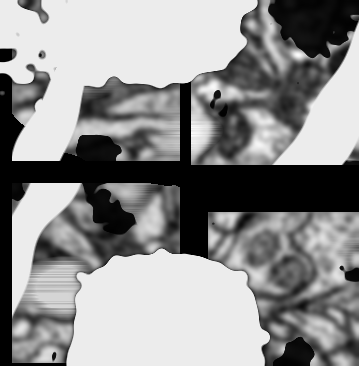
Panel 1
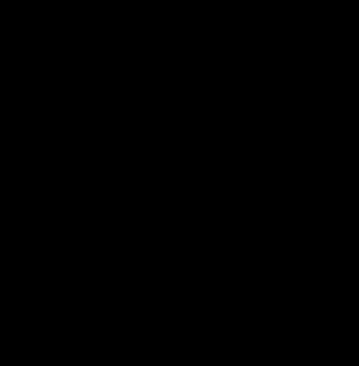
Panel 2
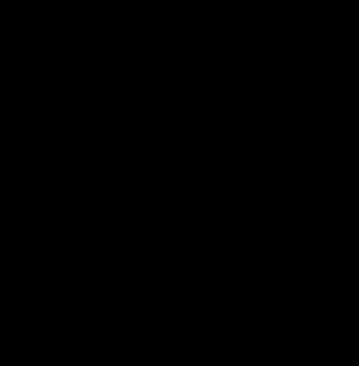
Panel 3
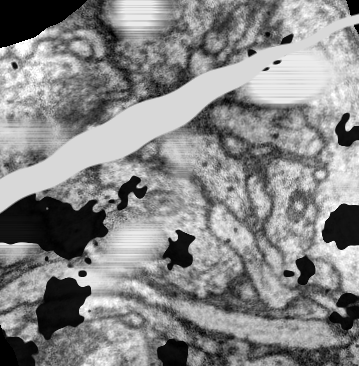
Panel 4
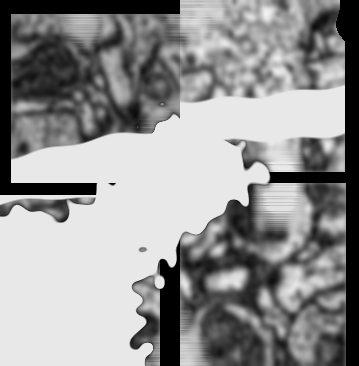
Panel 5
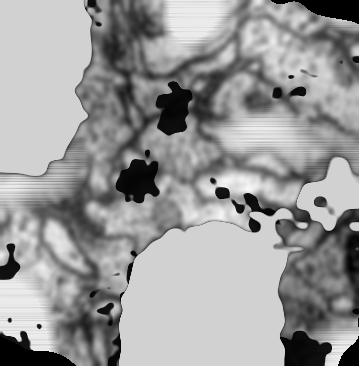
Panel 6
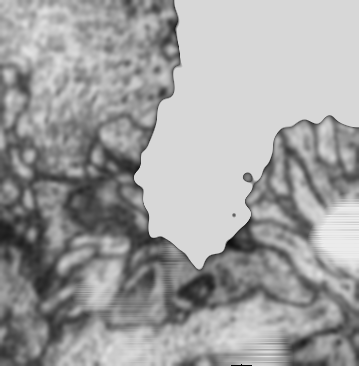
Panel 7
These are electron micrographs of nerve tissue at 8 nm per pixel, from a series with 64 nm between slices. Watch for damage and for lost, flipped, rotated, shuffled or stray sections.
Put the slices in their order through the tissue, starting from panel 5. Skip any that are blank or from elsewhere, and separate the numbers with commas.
5, 1, 7, 4, 6

